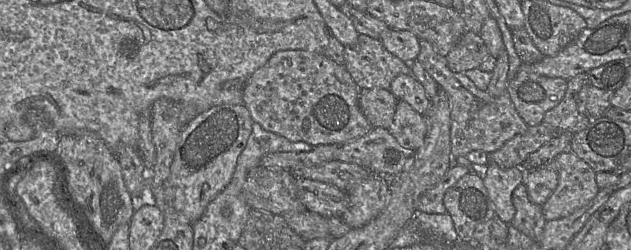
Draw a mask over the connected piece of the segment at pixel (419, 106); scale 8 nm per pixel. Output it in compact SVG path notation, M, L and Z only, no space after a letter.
M411 73L394 78L389 90L397 100L408 103L419 114L424 115L428 111L430 100L424 87Z

